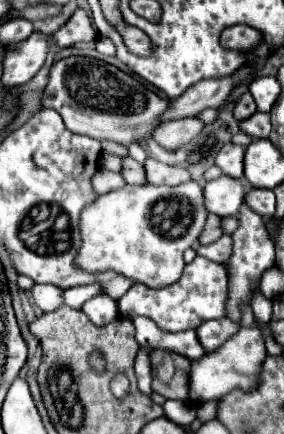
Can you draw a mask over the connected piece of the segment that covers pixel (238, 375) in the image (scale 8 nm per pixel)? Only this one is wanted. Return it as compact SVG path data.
M258 326L252 328L240 328L236 336L228 338L218 350L204 354L200 360L194 360L190 366L188 376L188 400L192 404L202 404L208 400L220 400L224 394L228 394L234 388L250 390L256 386L260 366L266 358L266 346L264 346L264 334Z

